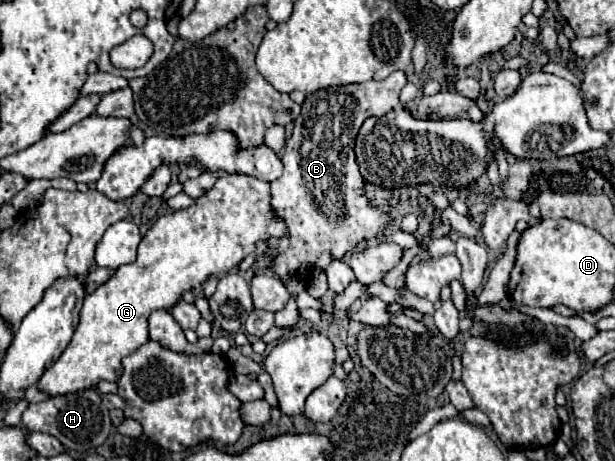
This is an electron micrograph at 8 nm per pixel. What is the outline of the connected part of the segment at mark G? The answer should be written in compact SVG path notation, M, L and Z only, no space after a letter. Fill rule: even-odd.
M221 172L217 184L209 192L205 192L205 196L197 198L195 206L161 216L155 222L155 226L143 236L137 248L137 260L133 264L117 268L115 276L109 282L105 282L101 288L97 288L93 294L85 298L81 314L79 314L79 326L73 334L71 344L63 350L57 362L45 370L45 374L35 386L53 398L53 396L63 396L63 394L73 394L79 390L95 388L99 380L115 382L123 372L121 360L133 354L141 344L149 340L147 318L153 310L159 310L159 308L169 310L175 302L181 300L181 292L201 286L211 274L227 272L233 266L237 266L247 254L255 250L257 240L267 240L269 236L281 238L285 236L285 232L287 232L285 224L275 220L273 210L269 208L267 182L257 180L253 176Z

